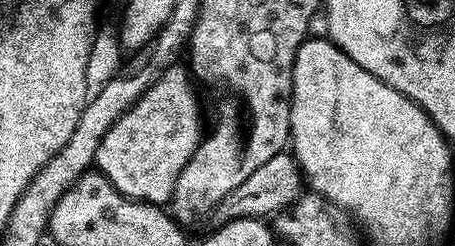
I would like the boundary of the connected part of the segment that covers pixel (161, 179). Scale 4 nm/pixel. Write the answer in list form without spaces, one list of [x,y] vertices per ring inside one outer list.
[[[171,65],[161,72],[150,88],[118,118],[116,125],[112,125],[108,133],[104,133],[104,141],[100,141],[100,149],[94,158],[97,170],[102,172],[103,177],[121,195],[139,203],[169,204],[170,198],[174,196],[176,177],[180,177],[184,165],[188,165],[192,153],[202,142],[204,123],[202,127],[202,111],[198,108],[195,84],[187,68],[178,66]]]

